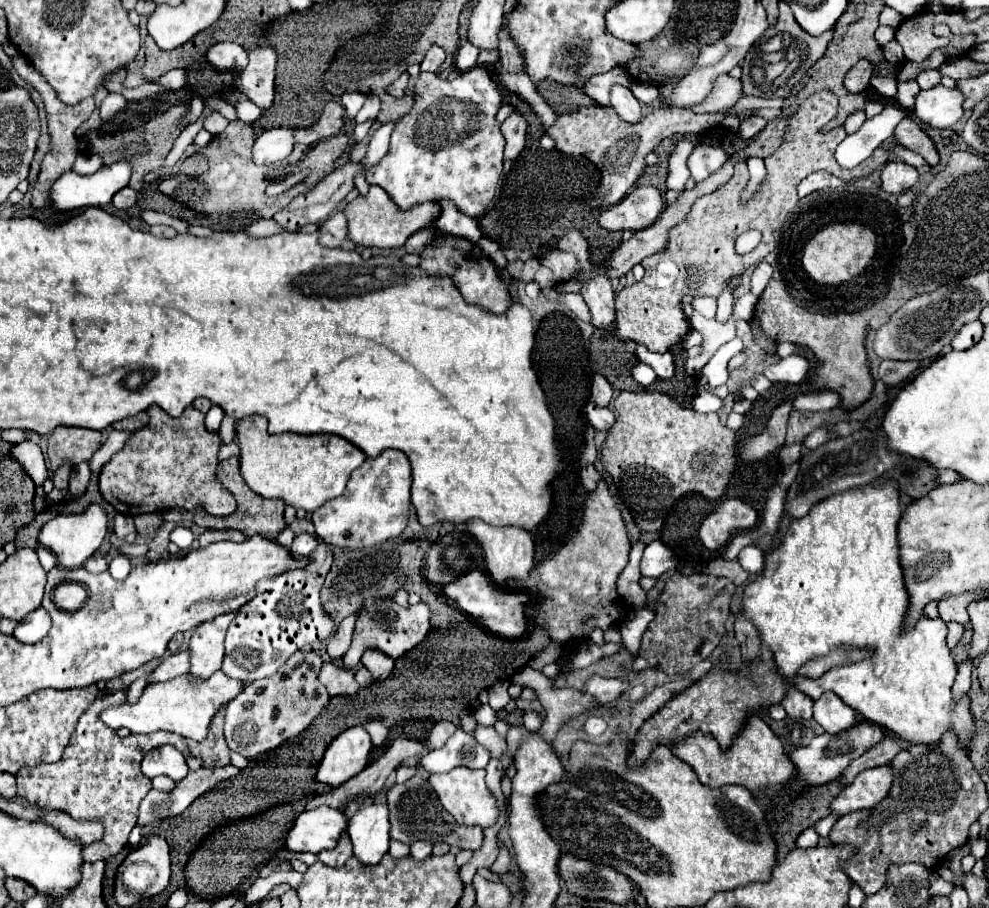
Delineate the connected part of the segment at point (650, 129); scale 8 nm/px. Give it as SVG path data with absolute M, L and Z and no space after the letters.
M588 105L588 107L580 107L578 111L572 111L566 115L558 115L558 121L546 133L556 141L558 151L568 153L568 155L582 155L600 169L602 183L596 189L594 197L590 199L590 207L600 209L600 207L610 207L618 203L632 189L634 181L644 173L646 153L652 151L662 139L672 137L676 133L696 135L704 127L720 125L722 117L724 117L722 113L696 115L690 109L660 107L648 113L642 121L630 125L628 121L622 121L612 107Z

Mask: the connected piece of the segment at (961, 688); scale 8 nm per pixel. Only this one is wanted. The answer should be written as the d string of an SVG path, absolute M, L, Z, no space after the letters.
M962 661L958 665L958 675L956 675L956 681L954 681L954 687L952 687L954 701L960 701L962 697L966 697L970 693L970 671L972 671L972 663Z

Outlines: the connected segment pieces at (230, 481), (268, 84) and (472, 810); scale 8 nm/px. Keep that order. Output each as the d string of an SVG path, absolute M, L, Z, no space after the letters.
M230 457L226 461L222 461L218 465L218 471L216 471L216 479L234 495L238 507L232 515L224 515L224 517L214 517L214 515L188 515L186 511L182 509L172 509L172 511L166 511L164 513L164 519L168 521L176 521L176 523L186 523L192 521L196 525L202 525L202 527L208 527L208 529L240 529L242 533L246 533L246 537L252 537L252 535L262 535L262 537L268 537L268 539L274 539L284 527L284 501L276 501L276 499L262 499L258 497L258 493L254 493L246 481L242 481L242 475L238 473L238 457Z
M262 45L250 51L250 63L236 79L236 87L246 93L260 109L270 109L276 93L276 53L272 47Z
M454 767L448 773L436 773L430 775L430 787L438 793L440 803L446 811L452 813L452 817L460 823L460 825L480 825L482 829L490 827L496 823L498 819L498 809L496 809L496 801L492 797L492 793L488 791L486 783L484 783L486 771L484 769L466 769L466 767Z

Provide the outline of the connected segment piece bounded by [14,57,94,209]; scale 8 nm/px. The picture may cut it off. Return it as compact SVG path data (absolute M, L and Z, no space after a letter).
M22 57L14 59L14 69L20 73L22 79L30 81L30 85L34 89L40 91L42 99L44 99L44 105L46 105L46 113L48 113L48 133L50 133L50 143L52 143L52 149L48 151L48 155L44 157L42 165L40 165L40 173L38 173L38 179L34 183L34 189L32 189L32 207L36 209L42 209L44 205L50 205L50 189L54 185L54 181L58 177L62 177L62 173L70 171L72 165L74 165L74 159L76 159L76 129L90 117L90 113L94 111L94 99L92 97L86 97L86 101L80 101L78 105L66 105L64 101L58 101L58 93L54 93L54 89L50 89L50 85L46 85L46 81L42 81L42 75Z

